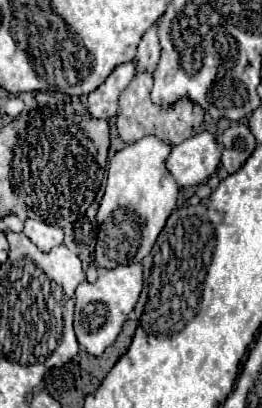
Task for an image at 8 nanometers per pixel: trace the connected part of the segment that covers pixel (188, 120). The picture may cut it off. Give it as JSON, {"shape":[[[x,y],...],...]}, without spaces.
{"shape":[[[137,73],[133,77],[133,81],[127,85],[127,89],[123,91],[123,95],[119,99],[119,113],[117,113],[117,131],[119,131],[121,141],[135,143],[147,135],[155,135],[161,141],[167,141],[171,145],[179,145],[187,137],[197,135],[201,131],[205,111],[187,99],[177,101],[173,105],[173,111],[163,111],[161,107],[153,105],[149,99],[151,85],[153,85],[153,77],[149,73]]]}

